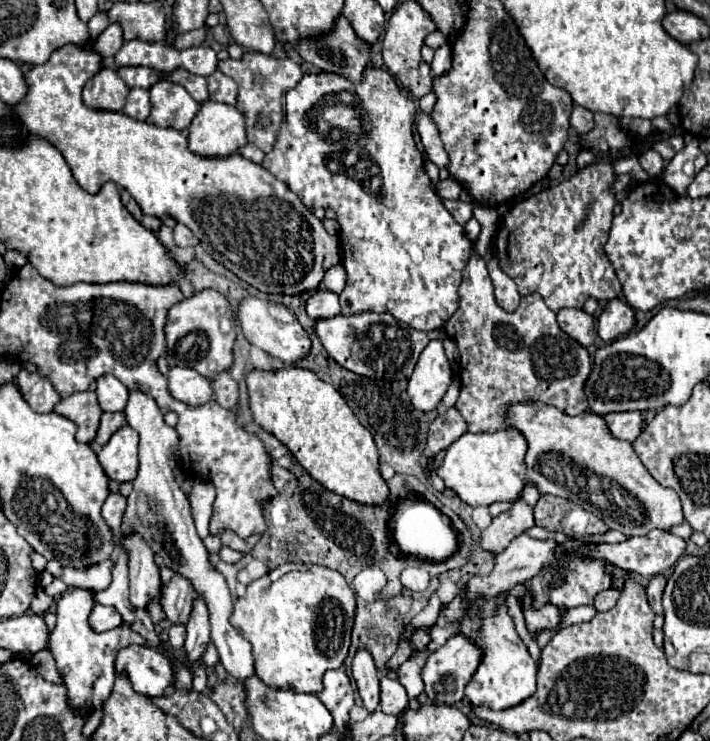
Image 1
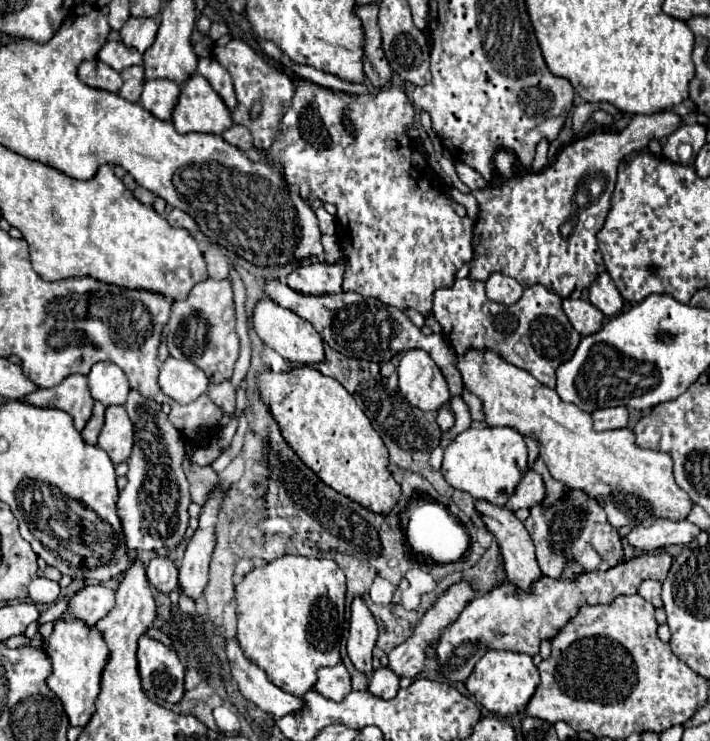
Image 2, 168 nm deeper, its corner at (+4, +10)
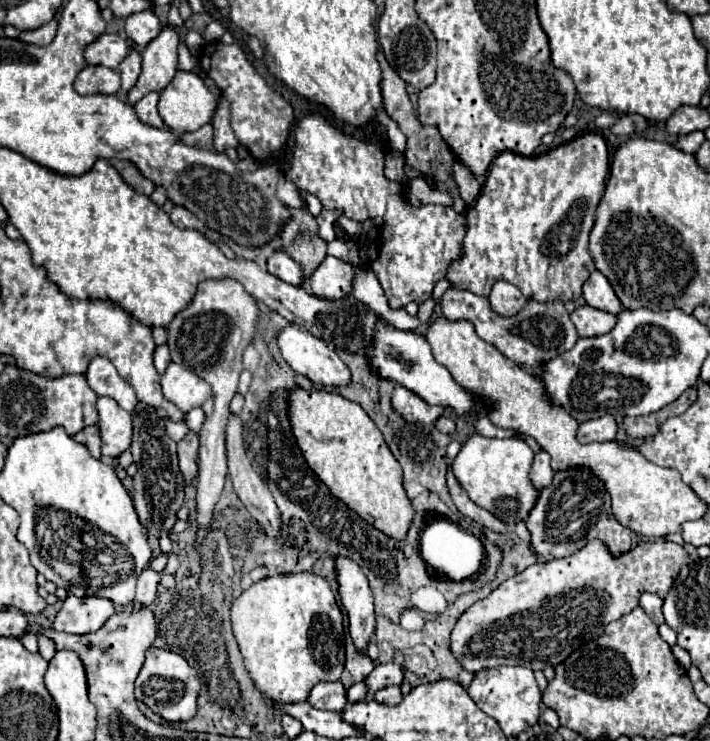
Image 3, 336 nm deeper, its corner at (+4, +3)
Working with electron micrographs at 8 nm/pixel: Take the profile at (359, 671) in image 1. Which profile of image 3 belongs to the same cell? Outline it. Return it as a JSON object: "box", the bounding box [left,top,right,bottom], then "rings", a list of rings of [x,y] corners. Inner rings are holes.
{"box":[336,558,376,654],"rings":[[[336,558],[336,570],[338,570],[338,584],[340,584],[338,592],[350,620],[348,626],[350,636],[354,640],[356,652],[364,654],[376,630],[374,598],[368,588],[366,576],[352,560]]]}

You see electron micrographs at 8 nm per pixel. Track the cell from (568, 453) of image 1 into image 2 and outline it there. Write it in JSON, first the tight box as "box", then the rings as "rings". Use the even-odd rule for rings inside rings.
{"box":[456,349,692,527],"rings":[[[468,349],[464,355],[456,355],[456,361],[458,361],[456,363],[458,371],[464,379],[464,387],[482,401],[486,425],[490,427],[508,425],[516,429],[518,433],[536,439],[540,447],[540,457],[544,459],[550,475],[562,481],[566,487],[582,489],[590,497],[594,497],[604,507],[612,527],[622,527],[622,525],[648,527],[656,519],[680,521],[688,517],[692,509],[692,501],[688,493],[676,485],[674,473],[672,473],[674,461],[668,453],[638,447],[636,437],[630,429],[614,429],[614,431],[602,431],[602,433],[594,431],[590,413],[578,409],[574,403],[562,401],[554,389],[536,381],[528,371],[506,363],[502,357],[498,357],[498,353],[490,349]]]}

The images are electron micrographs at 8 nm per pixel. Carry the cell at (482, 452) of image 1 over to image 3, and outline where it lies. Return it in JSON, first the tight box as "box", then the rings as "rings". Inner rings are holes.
{"box":[452,434,538,526],"rings":[[[474,434],[462,444],[462,450],[452,462],[452,472],[478,506],[496,514],[506,526],[514,526],[518,520],[524,520],[528,516],[538,498],[538,492],[534,492],[534,486],[528,478],[532,460],[534,452],[524,440],[498,440]]]}

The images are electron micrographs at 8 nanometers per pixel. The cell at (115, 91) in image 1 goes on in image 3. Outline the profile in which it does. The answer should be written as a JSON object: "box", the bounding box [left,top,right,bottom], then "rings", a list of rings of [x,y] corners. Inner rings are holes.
{"box":[74,66,120,94],"rings":[[[86,66],[74,82],[78,94],[118,94],[120,76],[116,70],[106,66]]]}

